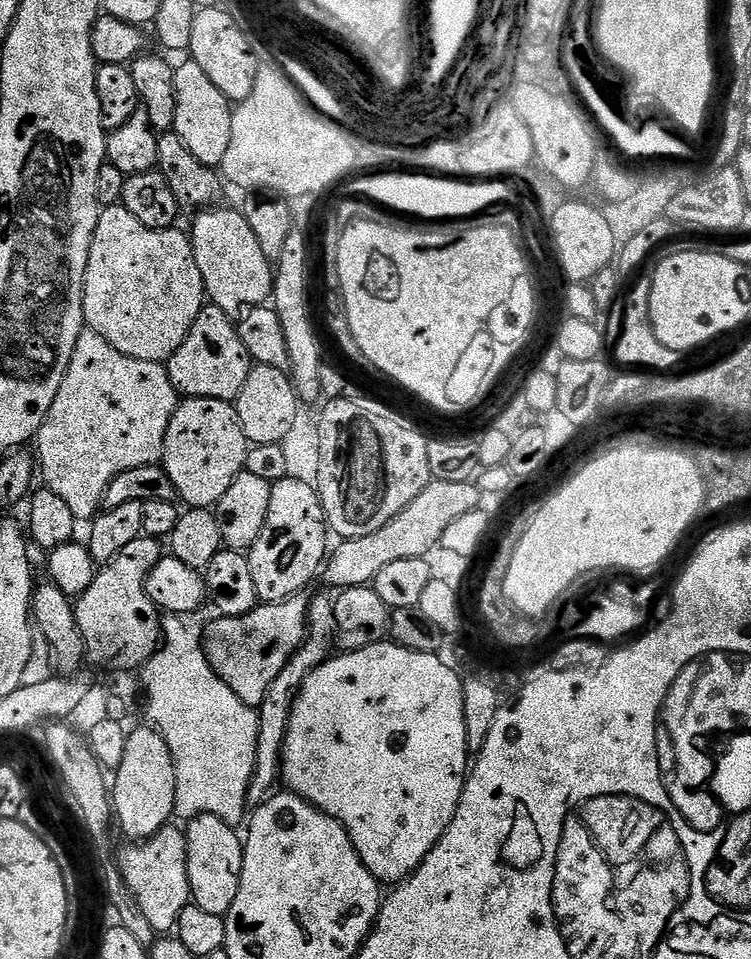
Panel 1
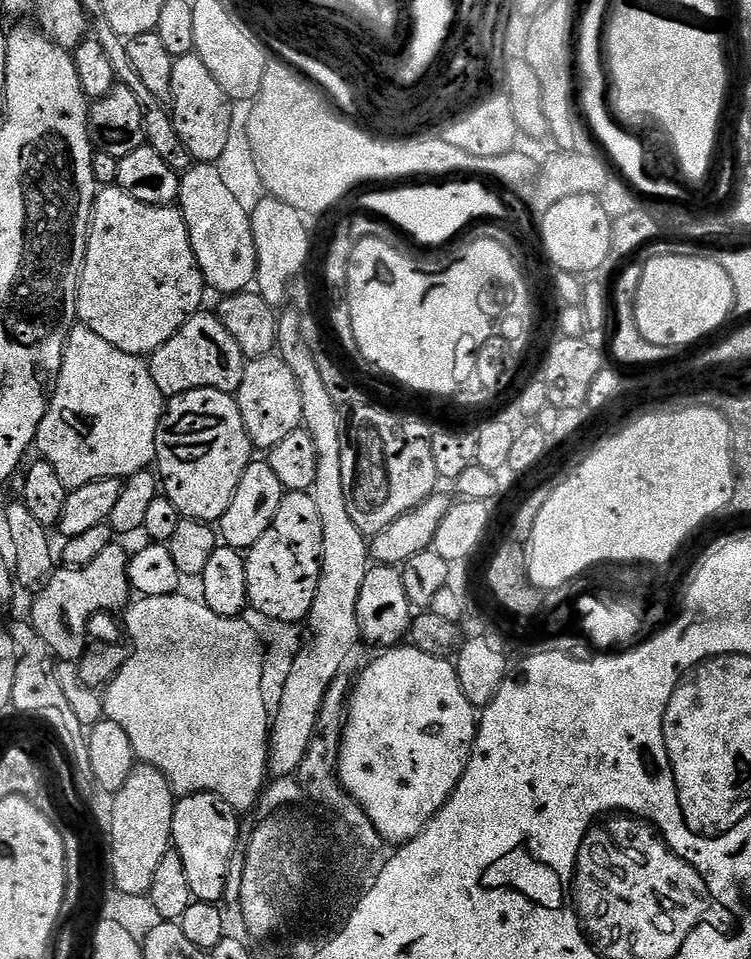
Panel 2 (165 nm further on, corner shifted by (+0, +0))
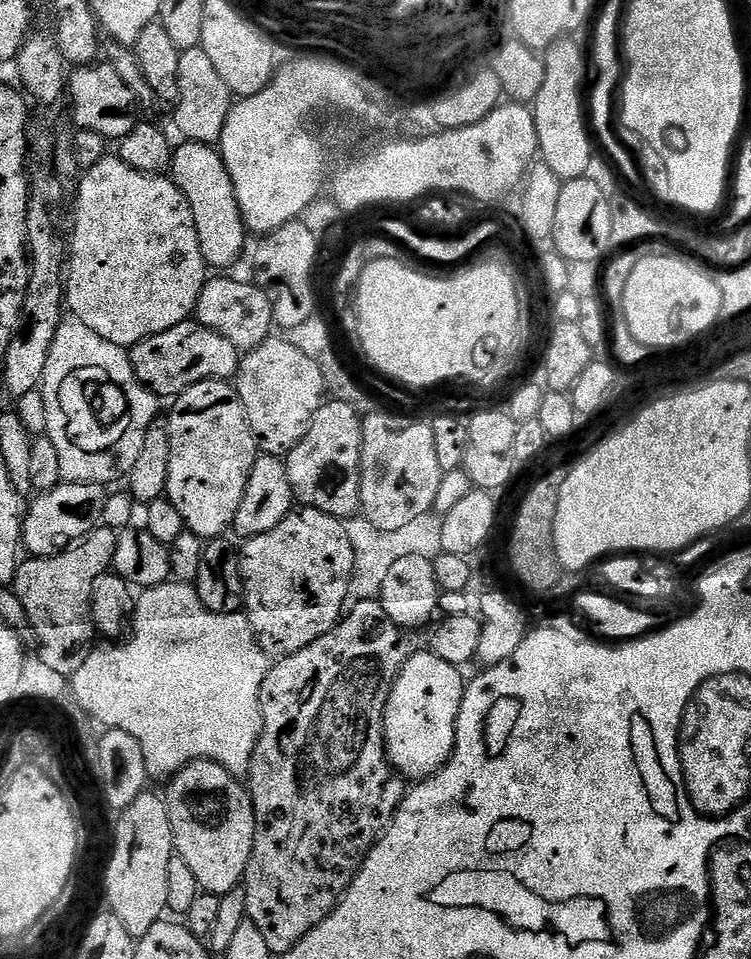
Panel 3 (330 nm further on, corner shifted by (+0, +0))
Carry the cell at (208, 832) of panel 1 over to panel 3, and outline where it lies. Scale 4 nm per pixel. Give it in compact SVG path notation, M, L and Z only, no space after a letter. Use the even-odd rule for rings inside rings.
M211 759L193 760L185 765L167 787L172 847L198 878L201 893L224 897L241 887L256 833L256 815L247 787Z

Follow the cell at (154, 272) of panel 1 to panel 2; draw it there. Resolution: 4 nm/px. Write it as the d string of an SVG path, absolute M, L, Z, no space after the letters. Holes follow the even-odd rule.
M118 186L100 188L97 191L96 201L92 203L92 221L88 227L86 258L84 259L84 269L80 275L80 289L76 299L76 314L79 323L86 325L90 330L94 330L94 334L98 334L98 338L106 338L106 342L110 342L110 346L118 346L118 350L122 350L126 354L148 358L151 357L153 352L157 352L163 344L170 342L170 338L174 338L174 334L178 334L181 326L191 316L196 315L197 312L205 307L204 292L206 293L204 275L194 258L194 250L190 246L188 227L179 207L155 208L146 202L138 202L138 198L130 198L130 194L126 194Z

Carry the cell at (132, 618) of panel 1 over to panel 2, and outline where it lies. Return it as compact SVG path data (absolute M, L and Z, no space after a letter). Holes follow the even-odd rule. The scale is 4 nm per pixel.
M114 542L106 546L106 550L102 550L102 554L84 568L57 567L35 593L30 622L57 661L79 662L85 654L84 635L88 632L88 619L99 612L123 609L129 603L133 595L132 583L128 581L130 552L120 544L123 543Z

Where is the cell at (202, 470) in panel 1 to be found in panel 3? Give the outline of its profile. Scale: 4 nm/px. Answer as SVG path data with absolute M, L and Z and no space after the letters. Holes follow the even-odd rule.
M203 380L194 386L190 386L185 392L175 397L172 413L168 416L166 427L168 430L168 441L170 442L170 474L168 475L168 490L166 493L167 500L174 506L174 510L178 510L178 514L182 514L184 519L184 527L189 532L193 532L195 536L199 536L201 540L207 542L215 540L225 535L224 531L232 528L234 518L238 514L238 506L242 506L242 494L246 494L246 482L250 478L250 470L254 466L258 449L256 447L256 439L248 425L246 418L246 410L240 401L240 395L236 393L235 387L226 380Z

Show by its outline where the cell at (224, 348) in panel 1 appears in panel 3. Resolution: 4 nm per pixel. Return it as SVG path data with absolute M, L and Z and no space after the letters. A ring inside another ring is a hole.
M195 319L183 320L162 334L154 334L130 349L134 374L157 397L175 398L203 380L231 381L240 371L242 354L222 334L214 334Z

